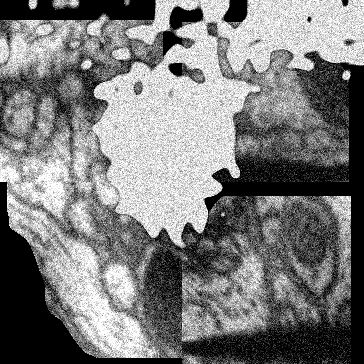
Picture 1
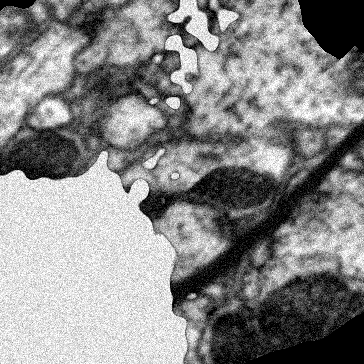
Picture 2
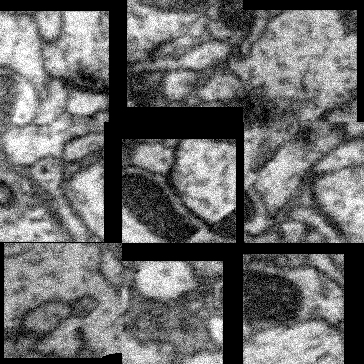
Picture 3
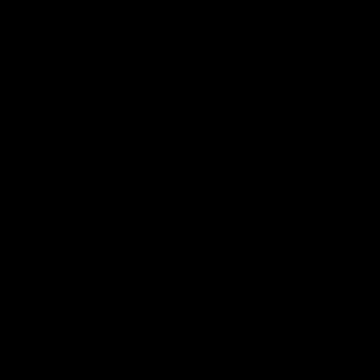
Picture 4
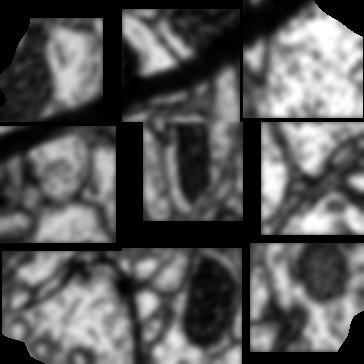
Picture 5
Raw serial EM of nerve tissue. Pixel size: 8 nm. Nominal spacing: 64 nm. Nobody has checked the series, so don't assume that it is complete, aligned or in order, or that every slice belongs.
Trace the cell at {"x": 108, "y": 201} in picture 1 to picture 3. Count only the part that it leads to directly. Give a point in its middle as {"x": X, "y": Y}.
{"x": 164, "y": 280}

